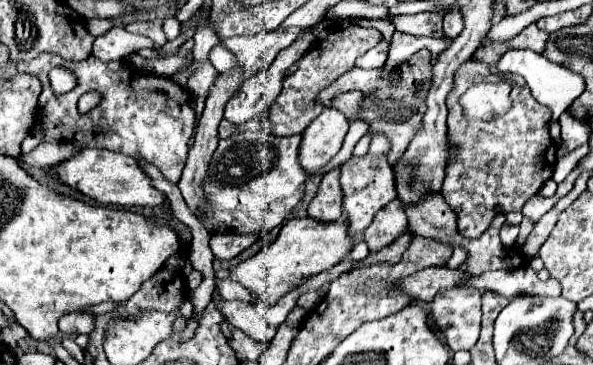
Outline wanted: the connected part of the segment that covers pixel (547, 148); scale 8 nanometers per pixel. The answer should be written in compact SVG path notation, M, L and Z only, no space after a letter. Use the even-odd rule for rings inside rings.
M467 60L455 70L453 90L445 100L449 110L447 134L455 146L455 152L449 156L441 194L455 210L459 234L465 238L477 238L483 234L483 230L491 224L491 218L499 212L521 212L523 204L553 176L557 162L557 146L549 136L551 110L535 102L527 86L513 86L511 94L515 94L515 106L507 118L499 118L499 122L467 122L463 118L463 108L457 100L473 84L495 83L498 80L499 74L491 74L485 62ZM459 144L463 144L463 158L459 158Z

